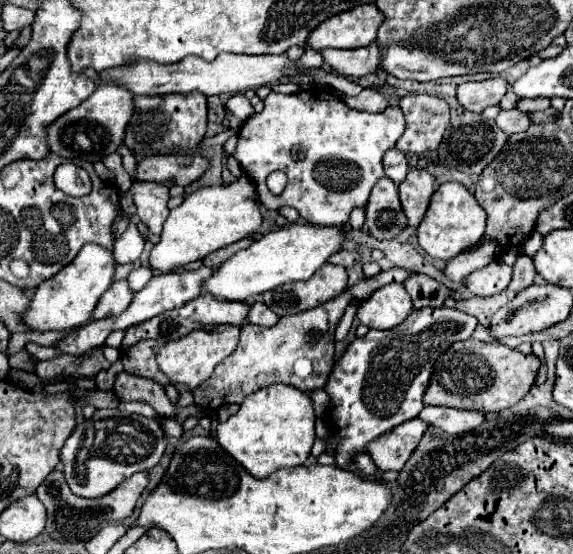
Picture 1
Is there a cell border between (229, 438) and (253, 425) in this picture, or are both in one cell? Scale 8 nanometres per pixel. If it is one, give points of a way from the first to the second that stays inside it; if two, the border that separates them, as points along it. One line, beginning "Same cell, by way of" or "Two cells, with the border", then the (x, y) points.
Same cell, by way of (238, 442)

